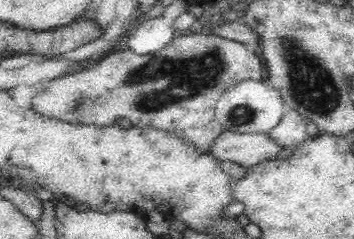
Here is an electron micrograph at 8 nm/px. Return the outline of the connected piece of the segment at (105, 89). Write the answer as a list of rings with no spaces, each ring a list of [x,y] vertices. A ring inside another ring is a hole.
[[[190,32],[178,37],[173,36],[172,40],[169,41],[164,48],[158,49],[156,52],[139,56],[130,49],[118,52],[116,51],[111,55],[98,60],[96,65],[93,65],[89,69],[85,69],[78,74],[69,74],[64,75],[63,77],[57,77],[55,81],[46,83],[36,89],[31,110],[33,110],[33,112],[37,112],[37,115],[45,116],[51,120],[59,120],[69,124],[92,125],[95,128],[107,128],[108,125],[117,124],[120,119],[127,117],[127,119],[129,119],[135,127],[155,127],[157,131],[163,131],[165,133],[172,134],[173,136],[177,136],[177,139],[181,140],[181,143],[189,144],[189,147],[198,149],[201,152],[207,152],[211,145],[213,145],[214,138],[216,138],[222,130],[221,125],[218,124],[218,121],[214,117],[214,109],[220,101],[220,98],[228,92],[229,88],[235,87],[235,85],[240,84],[241,81],[261,81],[261,79],[265,79],[265,66],[263,65],[263,59],[256,52],[250,50],[246,45],[243,45],[238,41],[228,40],[215,35],[197,35]]]

